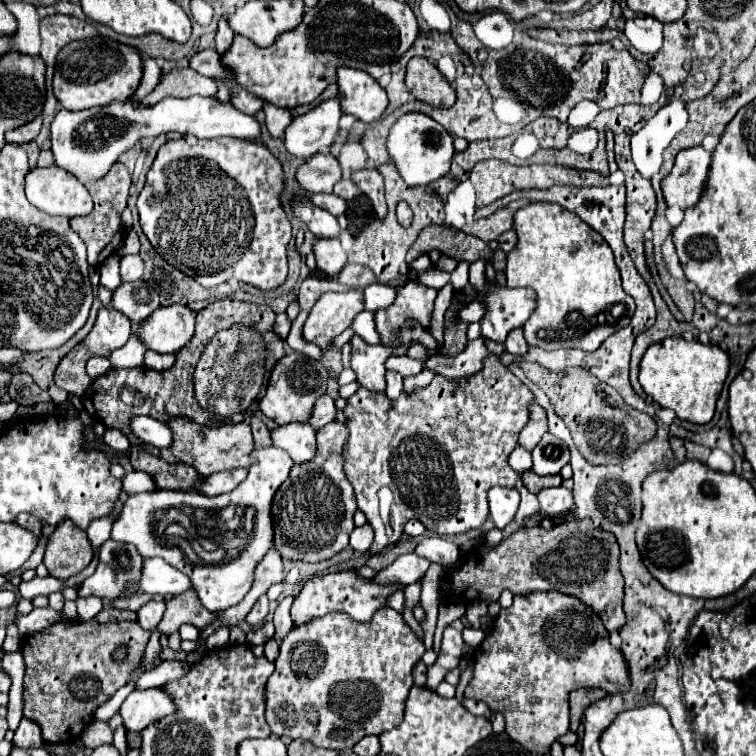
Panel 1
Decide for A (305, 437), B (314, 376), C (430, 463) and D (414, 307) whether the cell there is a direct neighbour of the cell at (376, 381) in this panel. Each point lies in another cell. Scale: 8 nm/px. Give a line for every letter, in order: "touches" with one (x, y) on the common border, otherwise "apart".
A: apart
B: apart
C: touches (370, 390)
D: touches (389, 345)

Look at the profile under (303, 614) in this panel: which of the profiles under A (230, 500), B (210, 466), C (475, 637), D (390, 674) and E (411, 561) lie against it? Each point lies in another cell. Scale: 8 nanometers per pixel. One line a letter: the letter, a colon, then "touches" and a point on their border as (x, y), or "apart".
A: apart
B: apart
C: apart
D: touches (341, 611)
E: touches (383, 585)

